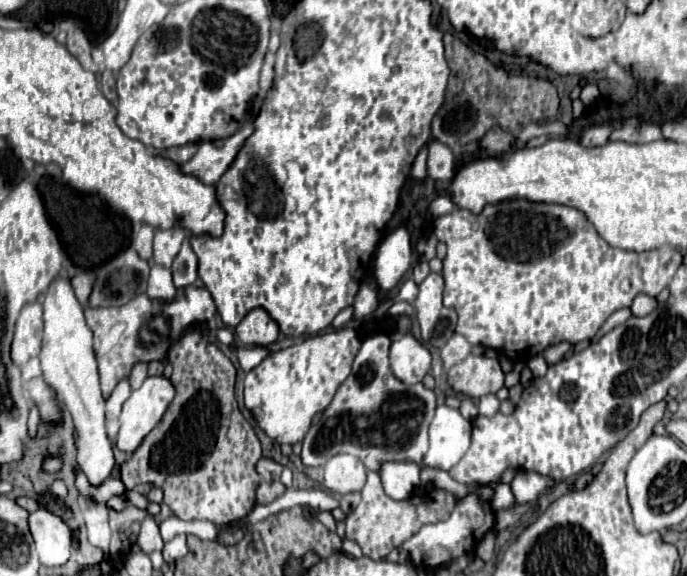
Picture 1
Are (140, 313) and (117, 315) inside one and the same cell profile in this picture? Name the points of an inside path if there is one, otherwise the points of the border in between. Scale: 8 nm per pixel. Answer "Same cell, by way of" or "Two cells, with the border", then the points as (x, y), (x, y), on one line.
Same cell, by way of (128, 316)

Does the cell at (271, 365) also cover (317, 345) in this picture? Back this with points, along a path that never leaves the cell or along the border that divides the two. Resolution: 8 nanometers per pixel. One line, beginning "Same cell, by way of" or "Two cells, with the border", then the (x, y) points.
Same cell, by way of (269, 366), (277, 372), (286, 354), (306, 345)

